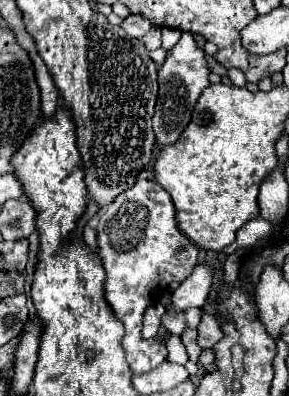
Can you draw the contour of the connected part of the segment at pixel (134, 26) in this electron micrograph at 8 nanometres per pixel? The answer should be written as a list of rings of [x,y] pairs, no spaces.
[[[126,16],[120,24],[132,38],[142,38],[150,28],[152,24],[144,18],[144,16]]]

